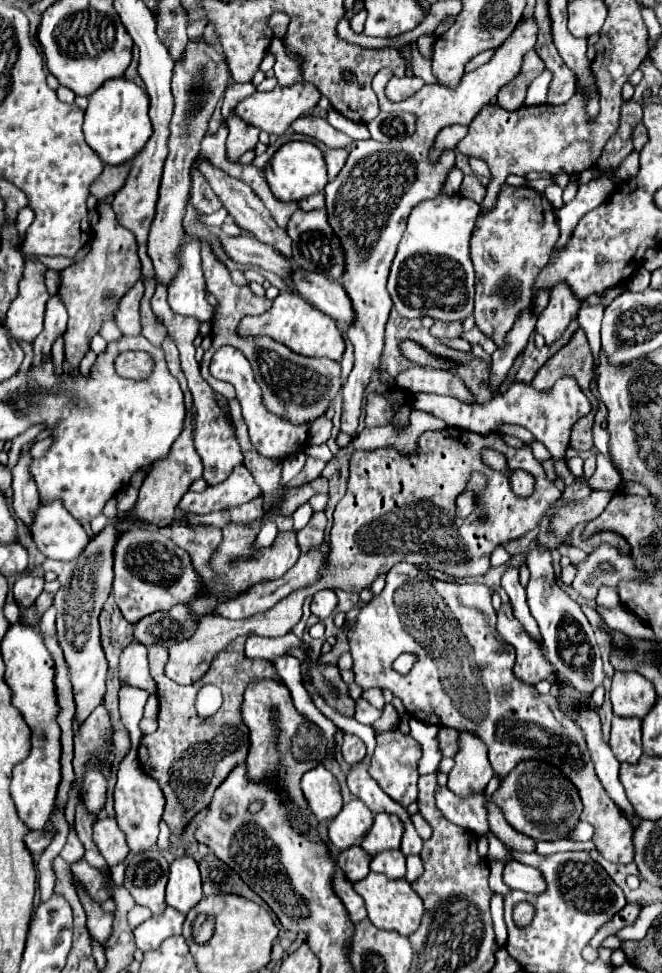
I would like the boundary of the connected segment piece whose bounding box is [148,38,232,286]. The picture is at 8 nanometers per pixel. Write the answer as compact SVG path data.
M204 38L188 40L184 56L174 64L172 94L176 98L176 108L170 124L170 130L172 130L168 140L170 154L164 164L164 174L162 174L162 184L160 184L160 194L156 204L156 218L152 222L150 236L148 236L148 256L152 258L156 280L160 280L160 284L164 286L172 284L172 276L176 276L176 268L180 266L176 260L178 258L176 252L184 246L182 220L186 214L186 202L190 200L190 188L192 188L190 170L194 168L200 156L200 142L208 130L212 112L230 82L232 82L232 76L228 72L224 54L214 44L206 44Z

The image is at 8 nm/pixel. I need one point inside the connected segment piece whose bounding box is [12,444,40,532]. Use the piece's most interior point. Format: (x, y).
(26, 500)

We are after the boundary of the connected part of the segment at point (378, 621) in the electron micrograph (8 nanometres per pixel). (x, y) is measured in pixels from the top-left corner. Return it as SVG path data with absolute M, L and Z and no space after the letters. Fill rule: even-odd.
M408 562L396 564L386 576L386 588L380 596L372 598L368 604L362 606L356 624L348 632L350 652L354 658L354 676L356 684L362 690L372 686L388 688L394 696L398 696L406 708L406 712L422 722L428 724L442 724L456 728L458 732L472 732L478 736L488 750L488 760L500 778L504 778L520 760L538 758L550 764L556 764L578 788L584 812L582 820L590 822L596 828L594 844L598 852L614 862L614 864L630 864L634 856L632 844L632 826L628 820L616 810L610 796L604 792L594 764L588 756L588 748L584 744L584 732L576 728L576 722L560 714L556 698L552 694L540 694L532 684L524 684L516 680L514 668L514 648L506 650L496 632L496 612L492 608L492 592L484 584L454 584L434 580L424 574L418 566ZM402 654L416 654L416 666L408 674L398 674L392 670L392 662Z

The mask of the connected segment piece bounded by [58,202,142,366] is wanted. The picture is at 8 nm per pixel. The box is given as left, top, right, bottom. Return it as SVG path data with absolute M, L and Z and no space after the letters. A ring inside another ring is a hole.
M100 202L98 206L100 222L94 226L94 238L92 238L92 252L82 262L66 268L62 272L62 284L58 294L62 296L70 320L68 330L64 334L66 342L66 360L72 366L78 366L84 354L90 348L90 340L94 334L100 332L102 320L114 318L114 312L118 308L120 298L140 280L140 260L138 260L138 244L130 230L118 224L116 212L112 210L110 202Z

